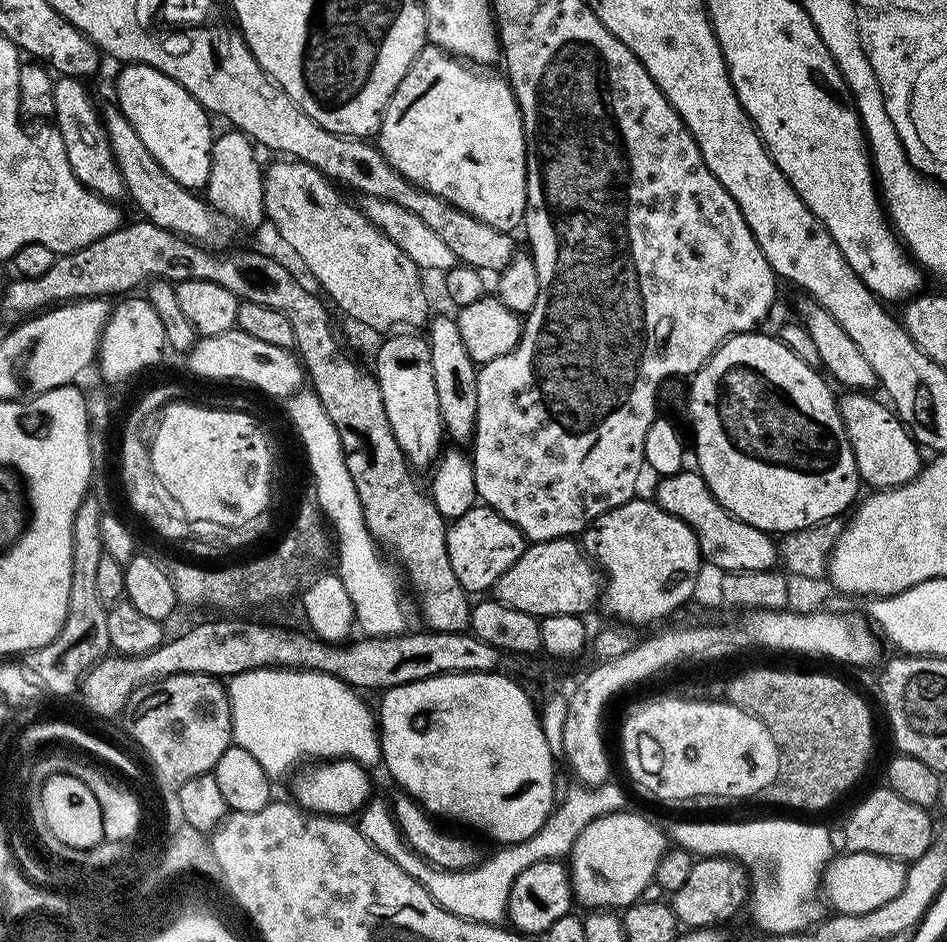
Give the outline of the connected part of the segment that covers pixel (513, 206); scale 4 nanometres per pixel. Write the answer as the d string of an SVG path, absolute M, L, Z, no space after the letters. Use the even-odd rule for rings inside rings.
M426 46L420 51L418 58L410 66L406 78L402 78L398 90L394 90L390 102L384 108L384 116L380 120L378 147L382 155L390 162L390 166L394 166L394 170L398 170L398 174L402 174L411 184L418 188L425 188L430 194L434 194L438 198L450 202L458 210L462 210L466 214L494 226L499 232L511 233L512 228L519 229L523 225L526 198L528 197L524 123L522 122L522 114L516 96L512 92L512 85L508 83L503 75L487 76L484 72L487 71L477 70L475 67L469 66L465 61L445 52L443 48Z

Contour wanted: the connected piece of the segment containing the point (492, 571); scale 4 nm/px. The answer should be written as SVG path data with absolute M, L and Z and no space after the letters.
M473 506L458 519L447 525L446 550L450 554L450 566L454 566L454 575L462 582L465 592L487 593L496 585L498 578L522 558L526 541L524 535L502 514L487 506Z

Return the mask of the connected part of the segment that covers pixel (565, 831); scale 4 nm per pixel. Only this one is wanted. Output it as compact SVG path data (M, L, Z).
M615 782L595 786L575 786L553 807L552 813L546 818L542 830L530 838L517 844L505 844L497 847L496 853L487 860L481 859L474 868L463 868L460 872L452 872L449 868L436 868L429 860L423 860L412 847L404 841L404 835L398 830L395 818L392 817L392 805L387 799L369 799L358 813L360 833L390 862L402 866L414 882L418 882L450 914L461 916L467 920L477 920L483 924L499 925L508 915L508 898L510 886L514 886L514 878L526 870L526 866L534 866L539 860L560 860L560 851L570 850L578 838L578 834L590 826L598 818L608 816L612 812L625 811L624 792Z

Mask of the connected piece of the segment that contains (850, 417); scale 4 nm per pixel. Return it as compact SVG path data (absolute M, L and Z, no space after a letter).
M848 390L844 394L838 400L840 417L854 450L854 462L861 481L867 487L869 484L869 489L883 490L900 488L916 479L922 467L921 449L904 421L883 399L875 400L867 391Z

